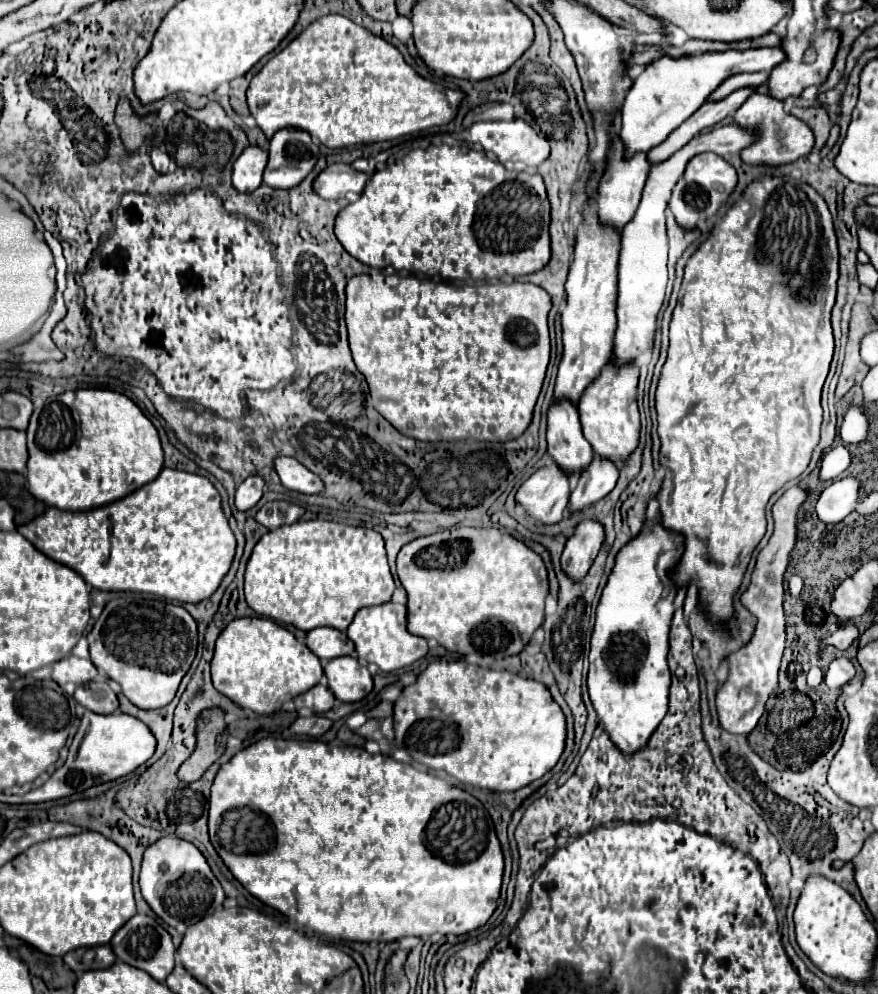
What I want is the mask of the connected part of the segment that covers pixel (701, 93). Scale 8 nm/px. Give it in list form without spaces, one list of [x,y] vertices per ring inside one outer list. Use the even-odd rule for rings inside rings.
[[[752,48],[752,50],[728,50],[700,56],[688,56],[680,60],[660,58],[646,66],[646,70],[632,82],[626,100],[622,104],[622,128],[620,140],[624,144],[624,156],[636,152],[648,152],[668,138],[686,118],[690,118],[706,98],[732,74],[740,72],[770,72],[774,66],[784,62],[786,54],[782,48]]]

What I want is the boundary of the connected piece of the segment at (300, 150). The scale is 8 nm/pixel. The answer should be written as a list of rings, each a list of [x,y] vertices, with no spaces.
[[[298,128],[278,130],[270,140],[270,160],[264,170],[264,184],[290,190],[298,186],[318,160],[318,144]]]

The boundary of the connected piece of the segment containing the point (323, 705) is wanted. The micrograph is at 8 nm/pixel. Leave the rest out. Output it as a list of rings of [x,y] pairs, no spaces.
[[[324,682],[316,684],[314,688],[310,688],[308,692],[302,694],[302,700],[304,700],[304,706],[314,710],[316,714],[322,714],[326,710],[332,708],[334,704],[334,694],[328,690],[328,686]]]

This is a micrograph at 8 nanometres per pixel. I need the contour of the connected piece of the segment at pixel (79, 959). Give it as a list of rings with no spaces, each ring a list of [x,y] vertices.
[[[106,944],[106,946],[94,946],[94,948],[76,948],[64,956],[64,962],[76,974],[82,974],[86,970],[100,970],[100,968],[112,966],[116,962],[116,956],[112,948]]]

